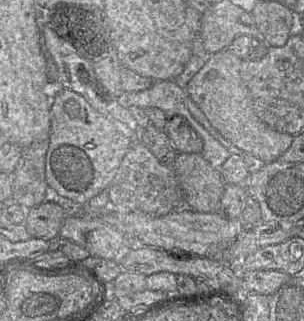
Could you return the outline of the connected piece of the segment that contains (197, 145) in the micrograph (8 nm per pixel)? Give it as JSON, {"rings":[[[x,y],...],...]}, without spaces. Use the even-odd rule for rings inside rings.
{"rings":[[[169,116],[164,132],[177,153],[202,153],[203,141],[185,118]]]}

